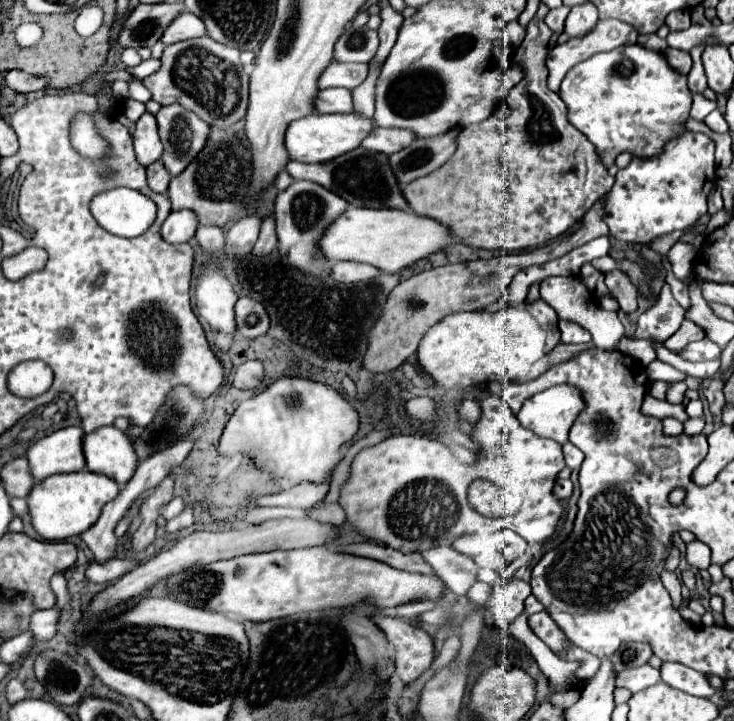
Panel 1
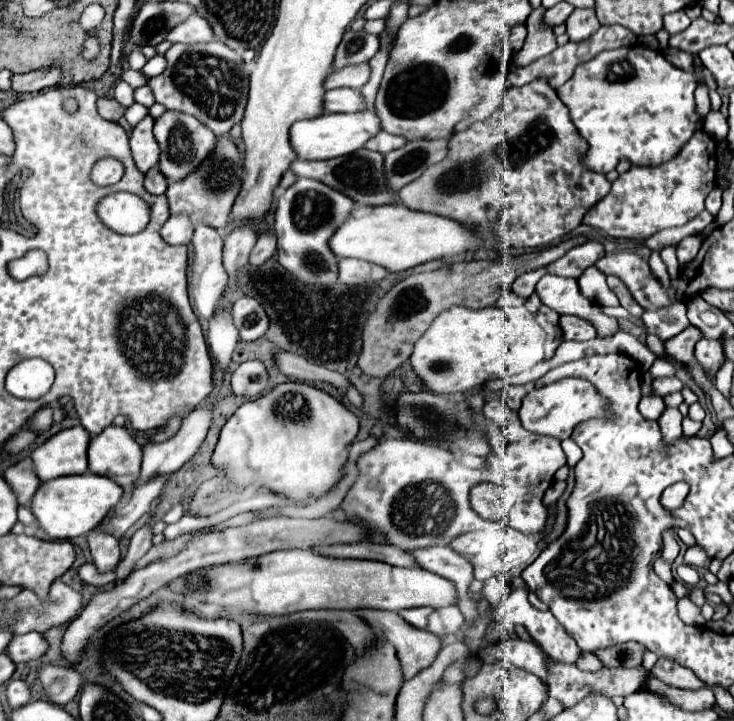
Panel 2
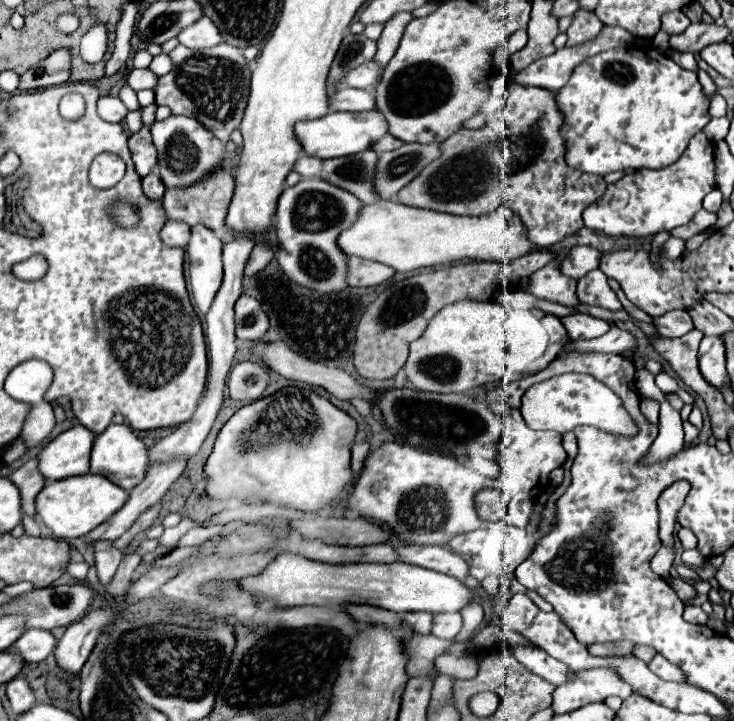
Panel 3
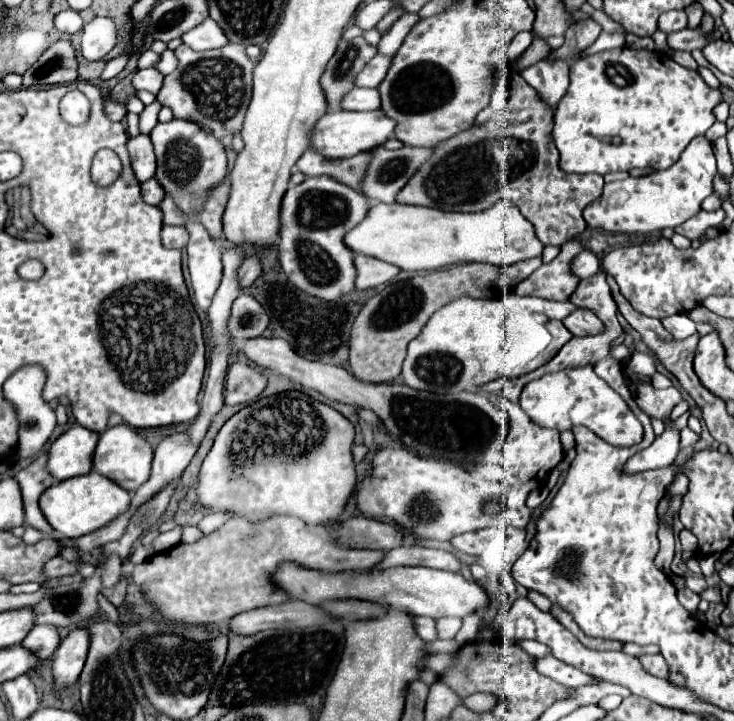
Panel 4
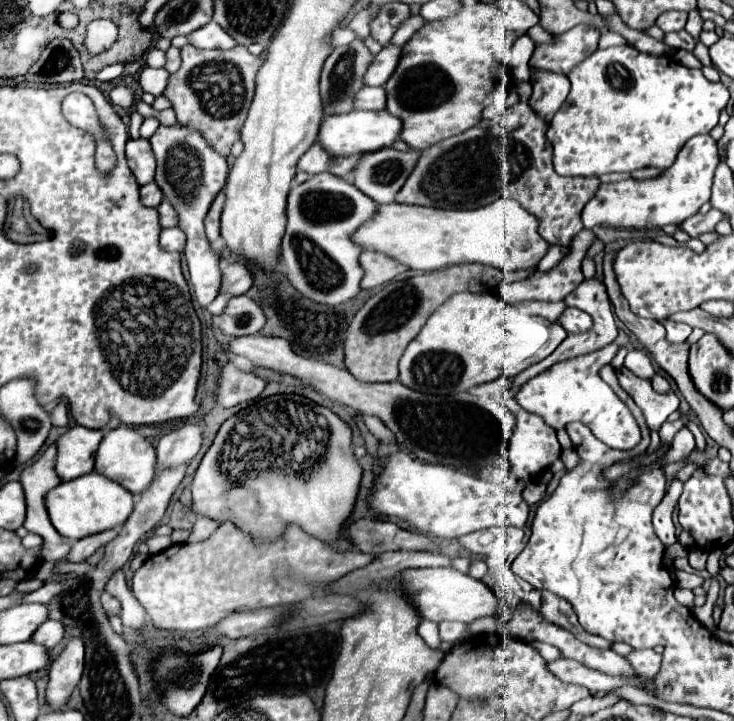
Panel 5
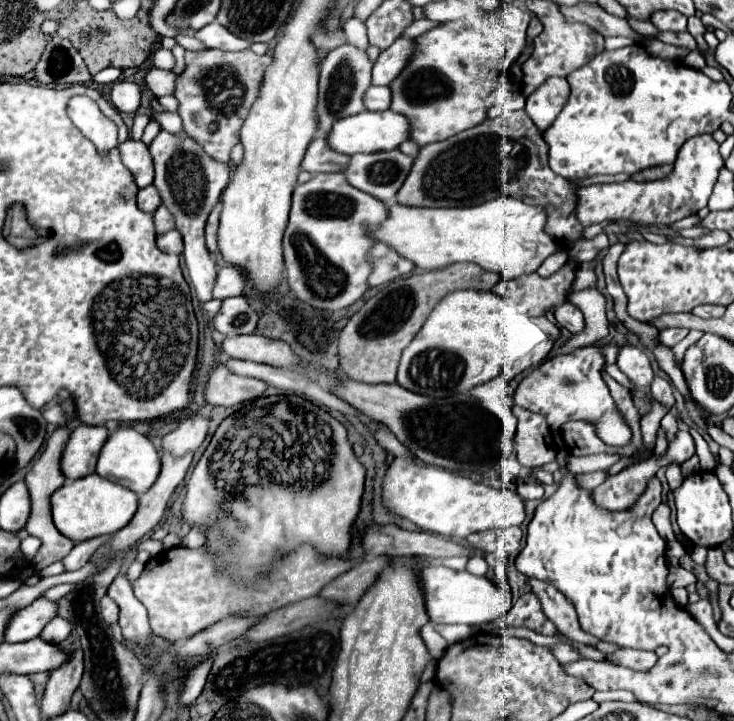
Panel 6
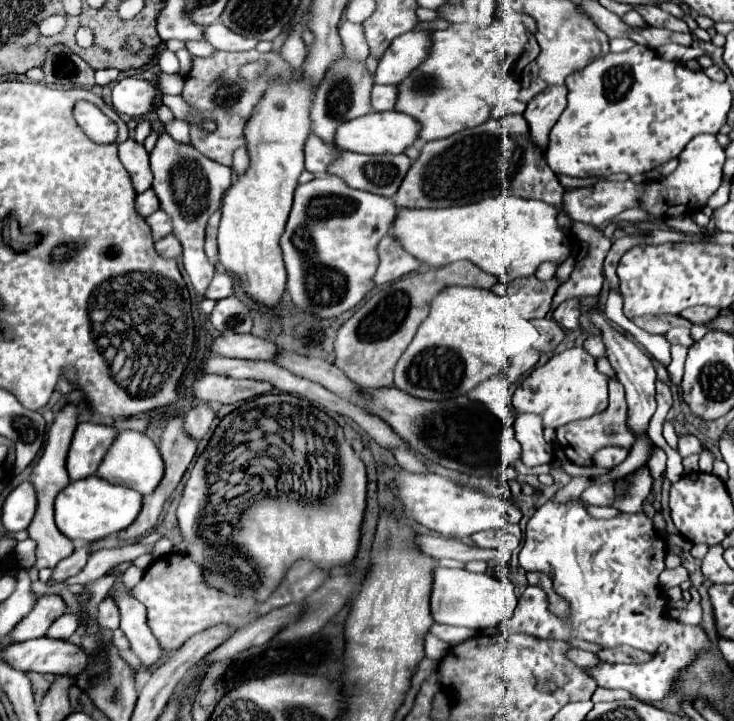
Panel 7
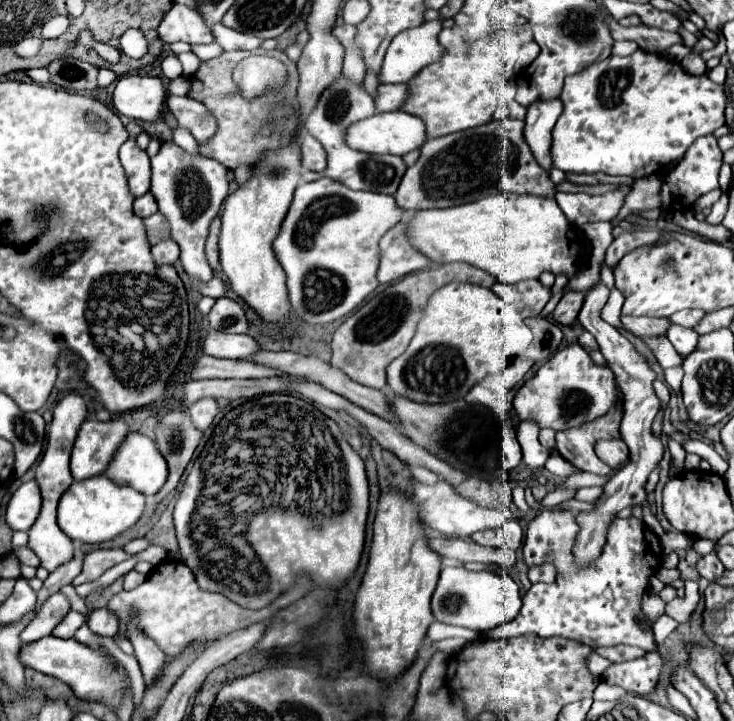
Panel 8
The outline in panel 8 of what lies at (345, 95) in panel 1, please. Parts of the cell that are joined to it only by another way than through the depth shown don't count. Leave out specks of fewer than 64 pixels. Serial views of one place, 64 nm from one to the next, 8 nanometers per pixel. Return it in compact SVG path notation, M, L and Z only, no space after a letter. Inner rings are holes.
M380 84L376 96L376 110L378 112L400 110L408 98L406 92L408 92L408 84Z

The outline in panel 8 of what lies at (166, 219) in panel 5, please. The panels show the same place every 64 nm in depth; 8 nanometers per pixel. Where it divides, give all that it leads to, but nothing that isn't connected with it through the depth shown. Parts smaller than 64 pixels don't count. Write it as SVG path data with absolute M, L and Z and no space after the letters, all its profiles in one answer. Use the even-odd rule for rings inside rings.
M156 212L150 218L146 218L144 220L144 228L146 228L146 236L148 236L150 246L154 246L154 244L158 244L158 242L162 242L166 238L170 238L170 228L166 224L166 218L160 212Z

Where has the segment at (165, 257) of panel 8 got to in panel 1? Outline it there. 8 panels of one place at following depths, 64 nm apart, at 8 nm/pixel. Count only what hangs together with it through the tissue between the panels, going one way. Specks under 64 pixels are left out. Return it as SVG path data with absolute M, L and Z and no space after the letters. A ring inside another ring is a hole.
M172 212L162 224L162 238L170 244L182 244L194 238L198 228L198 220L194 220L192 212Z

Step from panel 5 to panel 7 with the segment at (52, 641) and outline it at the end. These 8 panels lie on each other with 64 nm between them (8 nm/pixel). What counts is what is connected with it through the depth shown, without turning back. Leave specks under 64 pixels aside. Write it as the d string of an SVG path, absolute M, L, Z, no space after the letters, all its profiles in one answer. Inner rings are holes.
M64 614L64 616L60 616L52 626L50 626L50 630L48 630L48 638L58 638L58 640L68 640L74 632L76 632L76 628L78 628L78 616L74 616L74 614Z

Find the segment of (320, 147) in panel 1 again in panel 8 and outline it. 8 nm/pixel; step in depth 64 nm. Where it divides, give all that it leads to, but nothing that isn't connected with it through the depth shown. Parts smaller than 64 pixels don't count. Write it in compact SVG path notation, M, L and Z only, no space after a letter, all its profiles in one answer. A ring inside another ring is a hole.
M382 112L374 114L366 120L360 120L358 124L352 124L346 132L346 142L350 142L350 148L370 152L370 154L396 154L404 156L406 152L412 152L420 148L426 142L426 124L408 112Z

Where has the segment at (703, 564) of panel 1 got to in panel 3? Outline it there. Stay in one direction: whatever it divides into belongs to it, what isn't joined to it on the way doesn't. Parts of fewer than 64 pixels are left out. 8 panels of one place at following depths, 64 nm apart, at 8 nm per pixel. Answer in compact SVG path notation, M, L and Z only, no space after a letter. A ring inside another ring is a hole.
M684 550L684 554L682 554L682 562L684 562L686 566L694 566L694 568L698 568L698 566L702 566L704 558L702 558L702 554L700 554L698 550Z

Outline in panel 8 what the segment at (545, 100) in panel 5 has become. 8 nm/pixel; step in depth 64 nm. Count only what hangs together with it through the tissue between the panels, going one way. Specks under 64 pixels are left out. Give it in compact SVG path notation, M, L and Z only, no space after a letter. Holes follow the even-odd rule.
M558 98L548 102L540 100L538 104L532 104L526 114L524 140L544 170L550 170L554 166L550 146L552 146L552 128L560 112L562 112L562 102Z

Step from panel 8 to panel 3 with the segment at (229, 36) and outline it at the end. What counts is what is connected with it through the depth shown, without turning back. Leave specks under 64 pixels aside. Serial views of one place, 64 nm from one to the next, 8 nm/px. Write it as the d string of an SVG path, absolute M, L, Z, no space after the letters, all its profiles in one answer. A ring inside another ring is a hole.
M204 16L202 20L198 20L198 24L192 24L190 28L184 28L178 34L178 40L192 50L202 50L202 48L218 46L222 42L222 36L220 36L216 24L208 16Z

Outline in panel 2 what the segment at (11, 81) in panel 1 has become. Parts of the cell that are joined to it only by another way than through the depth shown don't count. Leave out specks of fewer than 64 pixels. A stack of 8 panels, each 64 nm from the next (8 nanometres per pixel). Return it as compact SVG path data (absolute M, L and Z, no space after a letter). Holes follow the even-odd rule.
M58 66L40 68L28 74L14 74L12 90L14 92L40 92L44 88L52 88L62 80L62 70Z

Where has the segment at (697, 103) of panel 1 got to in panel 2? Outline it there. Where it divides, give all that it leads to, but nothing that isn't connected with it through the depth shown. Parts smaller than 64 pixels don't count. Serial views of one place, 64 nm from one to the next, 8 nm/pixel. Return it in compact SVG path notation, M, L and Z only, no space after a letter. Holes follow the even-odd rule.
M702 78L702 84L698 84L696 100L698 100L698 112L708 114L710 112L710 96L708 96L708 86L706 86L704 78Z

